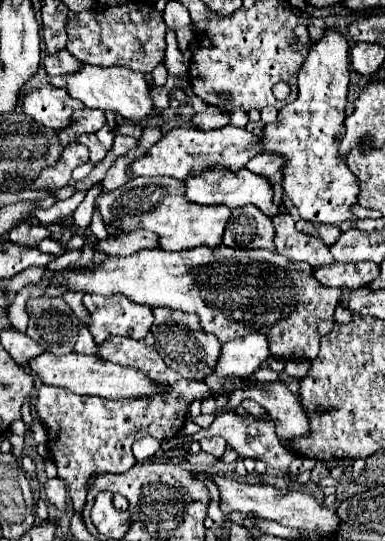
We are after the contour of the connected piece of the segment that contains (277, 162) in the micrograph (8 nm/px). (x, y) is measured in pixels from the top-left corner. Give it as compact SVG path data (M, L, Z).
M264 152L260 156L256 156L256 160L250 160L246 164L246 168L254 174L260 176L268 176L268 180L272 180L272 186L276 188L276 200L282 200L282 170L286 166L286 158L280 156L278 152Z

